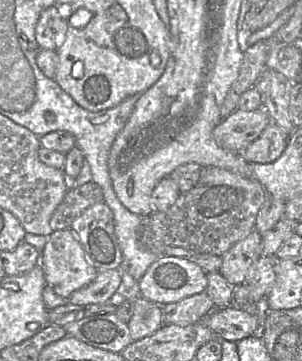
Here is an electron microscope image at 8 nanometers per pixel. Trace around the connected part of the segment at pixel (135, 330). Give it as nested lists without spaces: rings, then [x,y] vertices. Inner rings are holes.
[[[142,296],[134,299],[134,311],[127,323],[133,341],[155,333],[163,326],[162,306]]]

